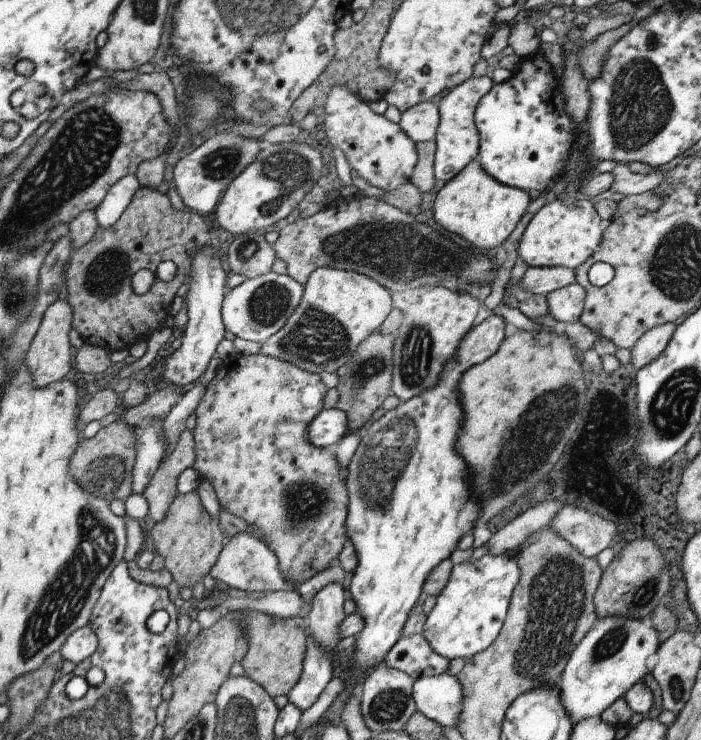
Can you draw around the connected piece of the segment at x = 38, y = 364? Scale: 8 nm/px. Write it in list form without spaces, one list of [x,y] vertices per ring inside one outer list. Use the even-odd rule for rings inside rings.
[[[56,299],[49,304],[39,321],[37,330],[29,343],[23,362],[26,364],[34,385],[38,387],[55,382],[69,372],[71,366],[71,345],[67,334],[71,330],[73,314],[69,303],[64,299]]]

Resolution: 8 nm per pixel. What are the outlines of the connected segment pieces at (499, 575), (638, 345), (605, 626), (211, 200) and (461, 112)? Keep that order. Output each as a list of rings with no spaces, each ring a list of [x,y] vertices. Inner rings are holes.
[[[505,552],[496,556],[486,554],[473,562],[463,561],[459,564],[452,564],[447,584],[436,596],[435,604],[427,614],[421,630],[423,638],[427,639],[431,650],[448,661],[453,658],[466,661],[471,656],[475,656],[477,652],[483,652],[489,648],[489,644],[493,644],[493,640],[499,634],[511,592],[519,580],[519,576],[521,576],[521,570],[518,562]]]
[[[673,322],[665,323],[642,334],[630,350],[630,365],[638,371],[642,366],[655,360],[663,352],[677,325]]]
[[[604,616],[595,619],[593,626],[571,651],[569,660],[559,676],[560,701],[570,714],[573,723],[600,715],[614,700],[622,697],[636,682],[642,681],[647,671],[647,658],[655,654],[660,640],[658,630],[650,617],[627,618],[626,616]]]
[[[231,133],[216,134],[181,157],[174,164],[171,174],[177,194],[185,208],[197,213],[213,211],[228,184],[253,160],[259,150],[260,138],[244,140]]]
[[[482,75],[470,76],[461,84],[450,88],[437,104],[438,125],[434,136],[434,177],[441,182],[451,180],[466,164],[477,158],[479,135],[474,123],[474,110],[482,96],[493,86],[493,80]]]

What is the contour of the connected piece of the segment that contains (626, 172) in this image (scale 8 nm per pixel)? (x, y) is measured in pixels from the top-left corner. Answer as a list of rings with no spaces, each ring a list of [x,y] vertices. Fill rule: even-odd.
[[[616,165],[609,171],[611,184],[607,186],[607,190],[622,194],[624,197],[643,194],[655,188],[666,173],[653,170],[651,174],[639,174],[630,171],[628,165]]]

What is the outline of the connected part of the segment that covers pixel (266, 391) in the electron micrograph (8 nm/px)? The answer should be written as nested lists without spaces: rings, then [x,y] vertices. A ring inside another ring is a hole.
[[[235,353],[220,362],[216,362],[208,376],[207,388],[205,388],[205,392],[201,396],[201,402],[195,408],[195,426],[193,426],[192,432],[195,460],[192,468],[197,472],[198,480],[205,478],[211,484],[218,504],[221,504],[229,514],[241,518],[243,522],[249,524],[249,528],[253,528],[253,532],[257,532],[257,536],[261,536],[261,541],[277,556],[277,564],[279,564],[279,569],[283,572],[283,576],[297,589],[300,584],[315,576],[317,572],[335,565],[336,556],[340,548],[345,544],[345,540],[348,539],[344,523],[348,502],[347,491],[345,479],[342,477],[342,472],[339,472],[339,466],[337,466],[337,460],[335,460],[334,446],[315,448],[305,438],[305,426],[309,426],[313,416],[317,416],[323,408],[323,396],[325,396],[325,392],[328,389],[321,383],[317,375],[306,372],[289,362],[271,358],[271,356],[265,356],[261,353],[247,356]]]

